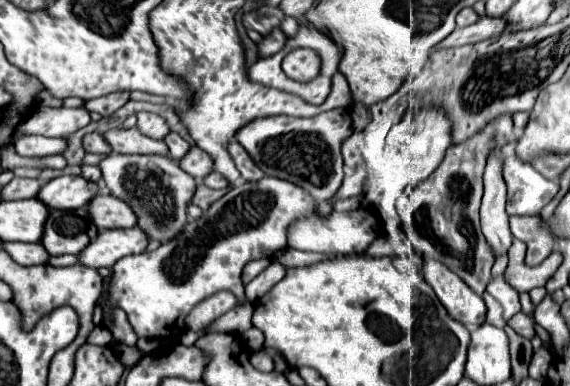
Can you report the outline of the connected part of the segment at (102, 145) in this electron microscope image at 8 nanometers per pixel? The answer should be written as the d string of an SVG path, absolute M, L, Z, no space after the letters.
M92 132L92 134L86 134L82 138L82 146L86 152L96 152L96 154L110 154L112 148L106 144L104 136L98 134L98 132Z

